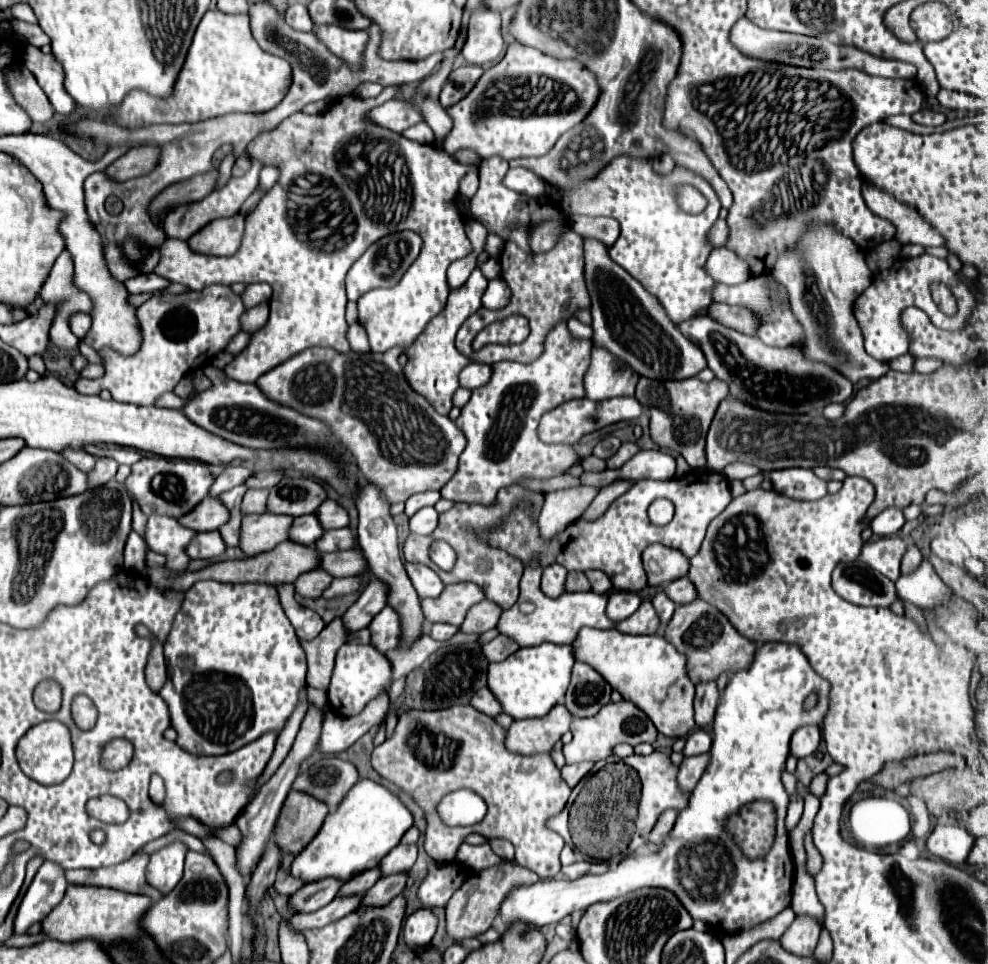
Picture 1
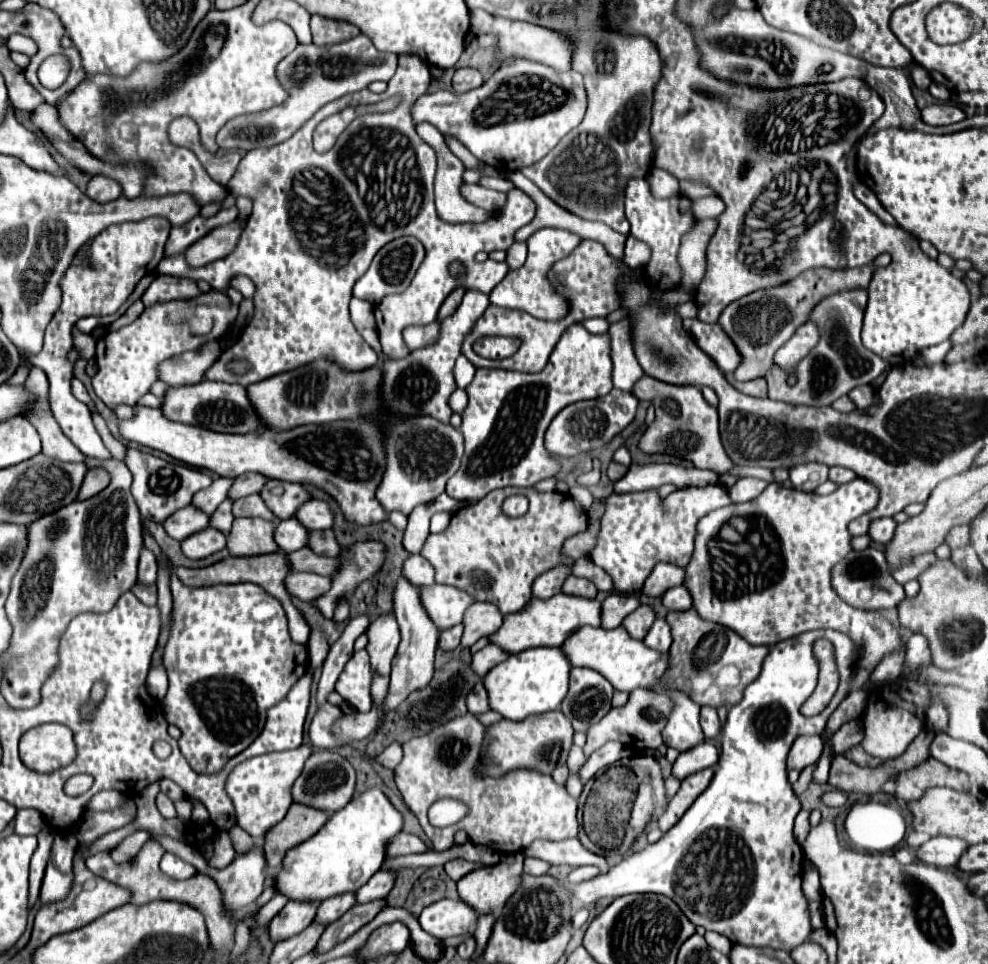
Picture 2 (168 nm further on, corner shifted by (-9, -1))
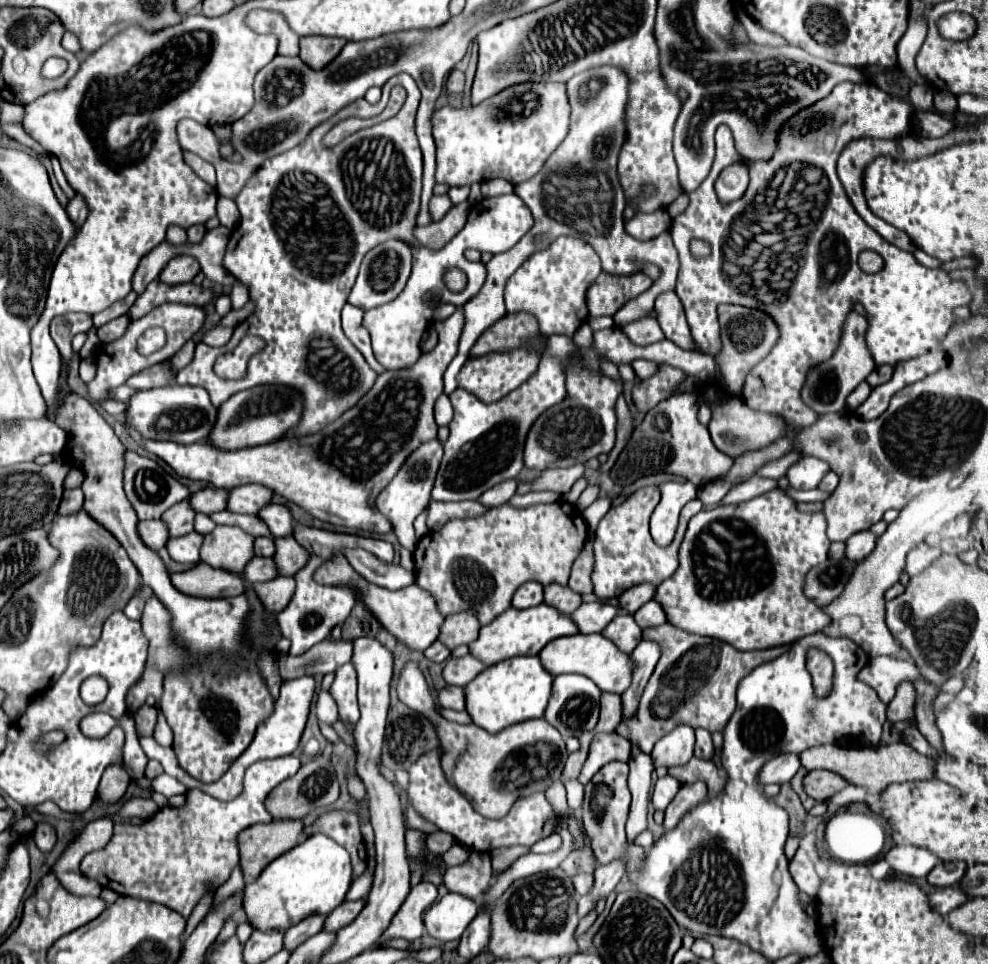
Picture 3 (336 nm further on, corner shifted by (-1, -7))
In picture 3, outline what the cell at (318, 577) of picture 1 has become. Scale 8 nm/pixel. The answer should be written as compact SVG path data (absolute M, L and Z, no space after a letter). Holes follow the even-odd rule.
M275 577L265 583L255 583L253 589L255 589L257 597L261 599L265 611L281 613L287 607L287 603L295 591L295 579L293 577Z

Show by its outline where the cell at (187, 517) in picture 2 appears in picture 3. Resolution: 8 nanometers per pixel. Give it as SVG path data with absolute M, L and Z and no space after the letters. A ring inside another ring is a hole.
M139 521L137 533L139 533L141 541L145 543L145 547L155 549L155 551L165 547L165 543L169 539L169 533L167 533L167 527L163 525L163 521Z

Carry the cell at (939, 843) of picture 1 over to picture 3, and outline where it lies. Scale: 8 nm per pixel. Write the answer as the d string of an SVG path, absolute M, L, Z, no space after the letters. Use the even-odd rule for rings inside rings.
M891 847L883 859L895 873L913 879L927 877L927 873L939 863L939 859L933 853L919 847Z

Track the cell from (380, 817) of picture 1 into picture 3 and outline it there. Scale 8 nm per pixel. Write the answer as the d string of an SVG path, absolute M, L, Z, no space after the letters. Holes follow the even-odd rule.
M317 833L301 841L299 845L295 845L295 849L287 851L283 857L277 857L275 861L271 861L267 869L263 869L263 873L255 881L245 883L243 909L253 929L257 931L281 931L283 929L285 931L309 915L331 913L337 905L343 903L343 897L349 891L349 887L351 887L351 857L339 843Z

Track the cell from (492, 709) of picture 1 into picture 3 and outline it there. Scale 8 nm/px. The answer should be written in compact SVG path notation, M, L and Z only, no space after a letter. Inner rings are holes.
M447 685L447 687L437 691L437 697L439 697L441 707L455 709L455 711L465 711L465 693L463 693L461 687Z

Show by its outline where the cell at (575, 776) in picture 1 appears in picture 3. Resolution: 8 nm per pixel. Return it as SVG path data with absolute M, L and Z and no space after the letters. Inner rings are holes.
M595 733L589 747L589 757L579 775L579 783L587 785L603 765L607 765L613 759L627 761L629 753L631 753L631 743L619 733Z

